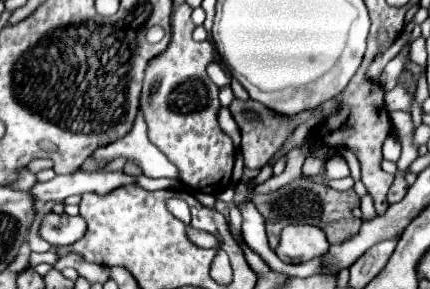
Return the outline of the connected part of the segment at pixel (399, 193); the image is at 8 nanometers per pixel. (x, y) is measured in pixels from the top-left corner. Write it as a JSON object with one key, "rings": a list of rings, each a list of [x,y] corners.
{"rings":[[[395,174],[395,182],[393,182],[393,186],[391,186],[389,194],[387,194],[387,200],[389,200],[389,204],[403,200],[403,196],[407,194],[407,188],[409,188],[409,186],[407,186],[407,182],[405,182],[403,174]]]}

